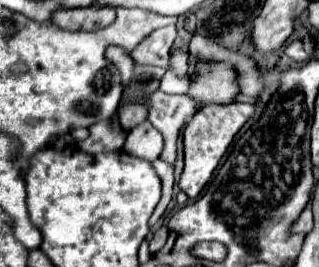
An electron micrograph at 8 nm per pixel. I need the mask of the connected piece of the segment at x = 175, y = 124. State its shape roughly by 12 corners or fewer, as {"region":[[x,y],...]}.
{"region":[[150,96],[148,120],[166,140],[162,160],[174,164],[182,126],[196,114],[188,96]]}

